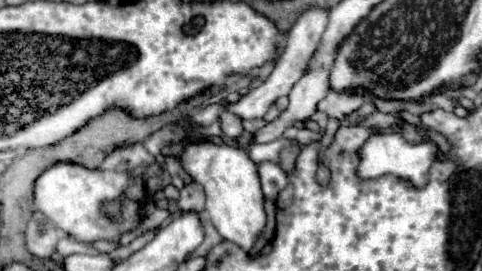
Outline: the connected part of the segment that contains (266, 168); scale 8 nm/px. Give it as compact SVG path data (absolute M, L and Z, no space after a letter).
M260 163L260 165L258 165L258 173L260 173L262 191L264 191L266 199L276 201L278 191L284 189L286 183L288 183L286 173L280 169L278 163Z

